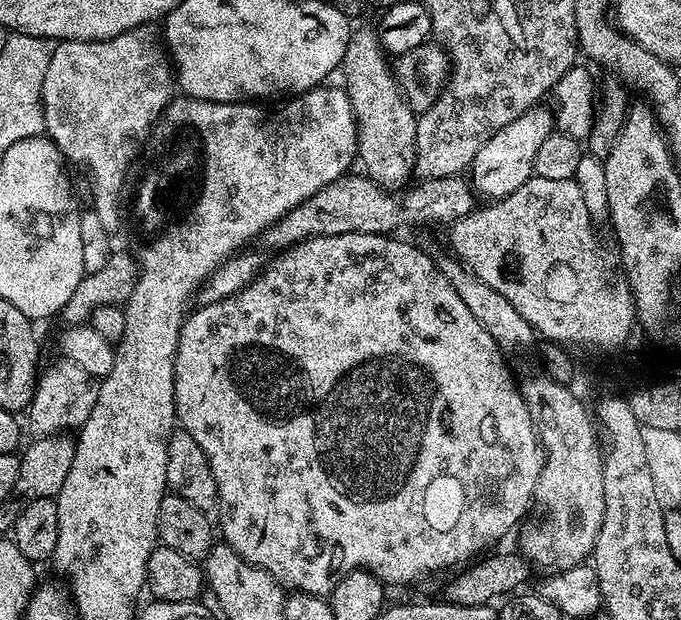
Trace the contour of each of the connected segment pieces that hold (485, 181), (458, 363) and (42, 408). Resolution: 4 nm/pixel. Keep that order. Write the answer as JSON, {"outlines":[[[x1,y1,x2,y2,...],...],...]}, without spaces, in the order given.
{"outlines":[[[537,106,523,112,518,118,504,126,494,134,485,145,478,150,470,167,470,183,477,193,484,198,509,196,518,186,522,186,533,176,534,154,538,154,542,142,554,130,554,116,544,106]],[[379,232,309,236,301,240,299,244,283,249,277,255,280,256,277,260,269,259,261,268,259,276,251,280,242,290,238,290,232,296,222,298,213,304,197,307,197,312,193,316,191,313,180,328,176,357,174,358,176,419,179,427,188,432,190,438,194,438,195,442,198,442,198,446,202,448,202,453,205,454,209,468,213,472,214,482,217,483,216,503,218,513,220,512,219,535,222,537,223,543,233,548,242,558,246,558,246,562,269,572,281,586,288,590,309,592,315,596,327,597,339,589,336,587,339,586,340,579,343,576,350,575,355,568,365,568,366,571,373,572,378,579,385,580,388,584,408,584,411,580,426,575,427,572,436,572,439,568,456,564,466,556,480,551,487,544,502,539,512,527,515,529,525,519,525,517,523,518,524,511,527,510,528,503,530,505,533,503,536,495,538,474,542,472,545,451,540,447,540,437,536,434,536,424,530,418,530,410,522,398,509,361,494,342,494,338,490,338,490,334,484,329,482,322,478,322,478,318,474,318,474,314,470,314,470,310,466,307,466,302,462,302,458,290,454,290,454,286,442,274,439,263,435,259,431,260,422,249,415,248,414,245,407,244,404,240,392,239,396,238]],[[58,358,45,372,43,369,37,379,32,401,26,409,29,426,36,431,37,437,64,434,69,430,79,429,80,425,86,422,86,418,90,418,90,410,94,410,99,389,97,377,82,370,74,361]]]}

